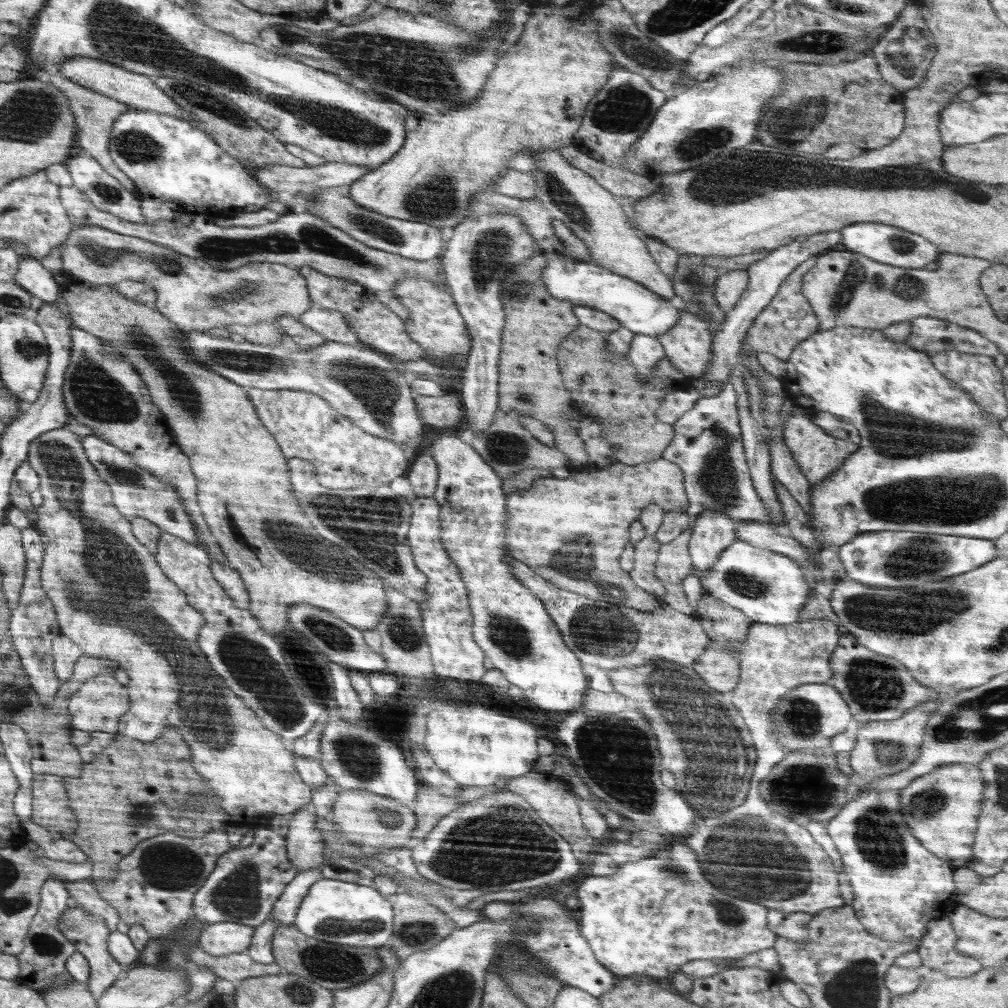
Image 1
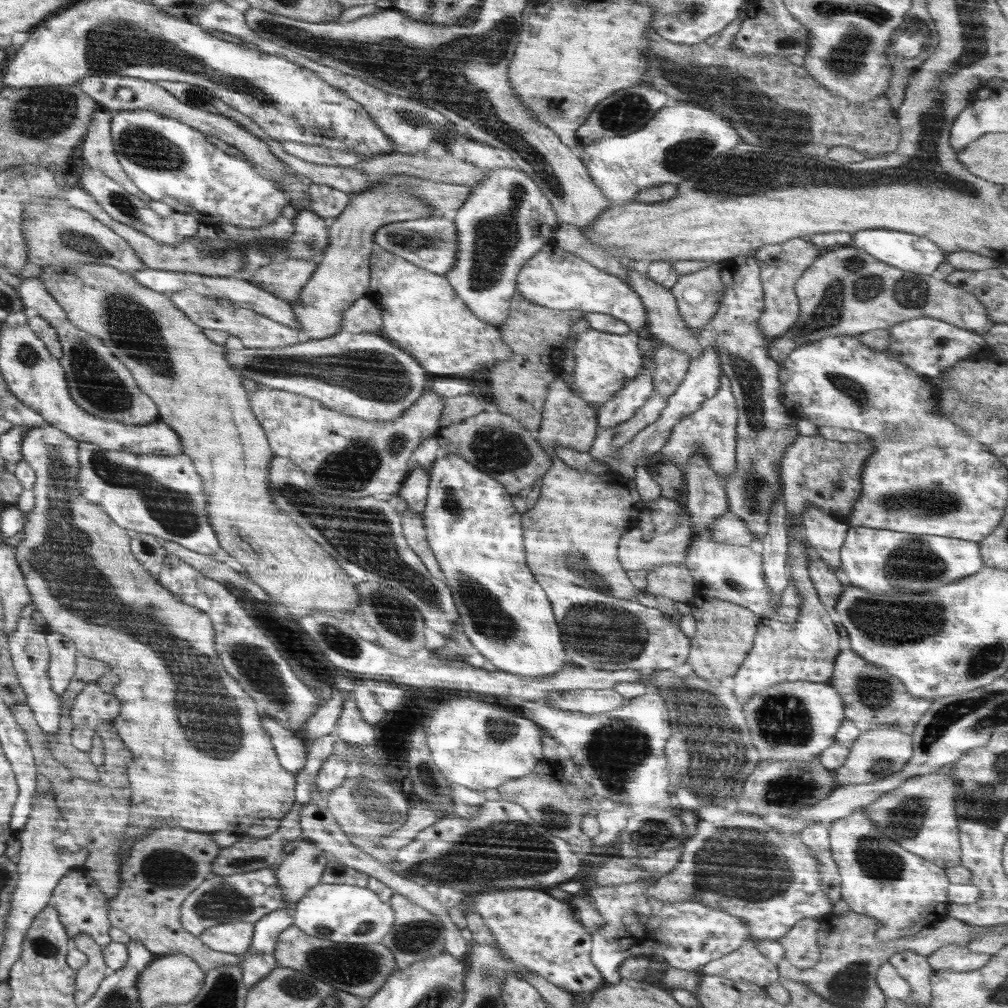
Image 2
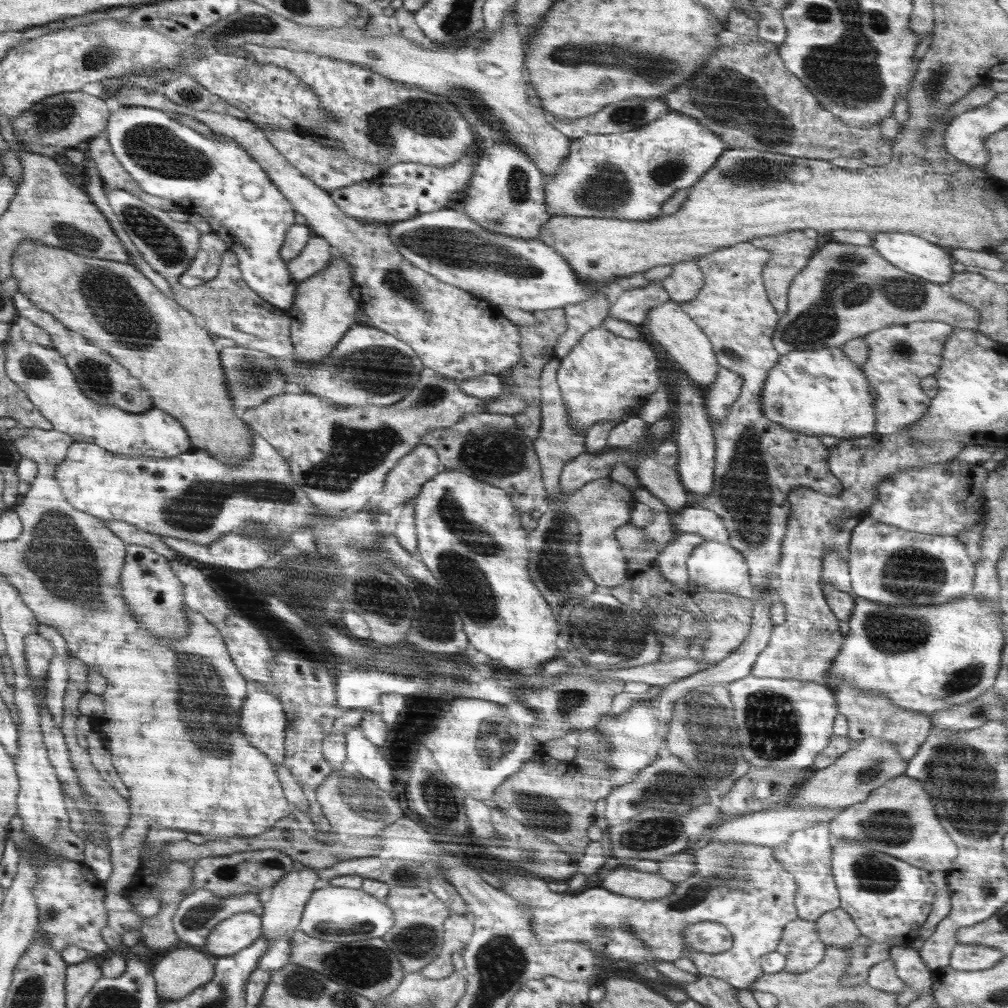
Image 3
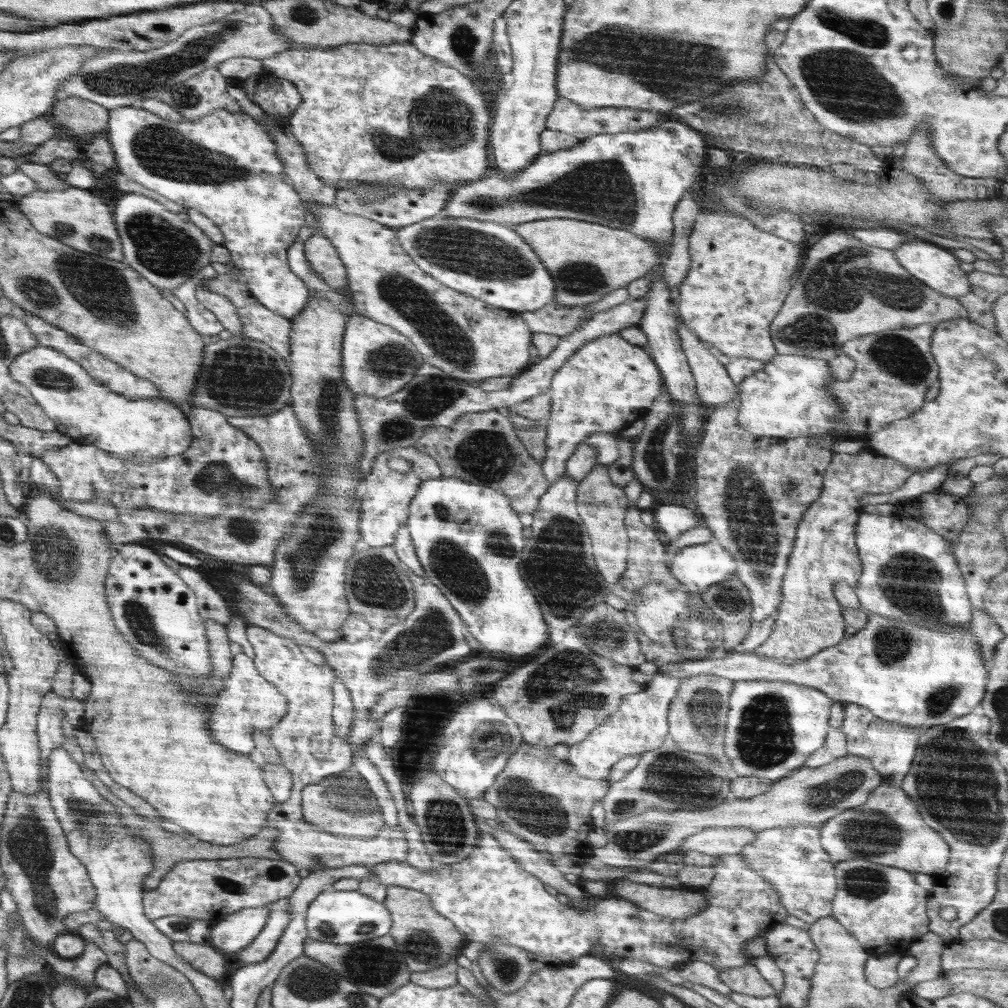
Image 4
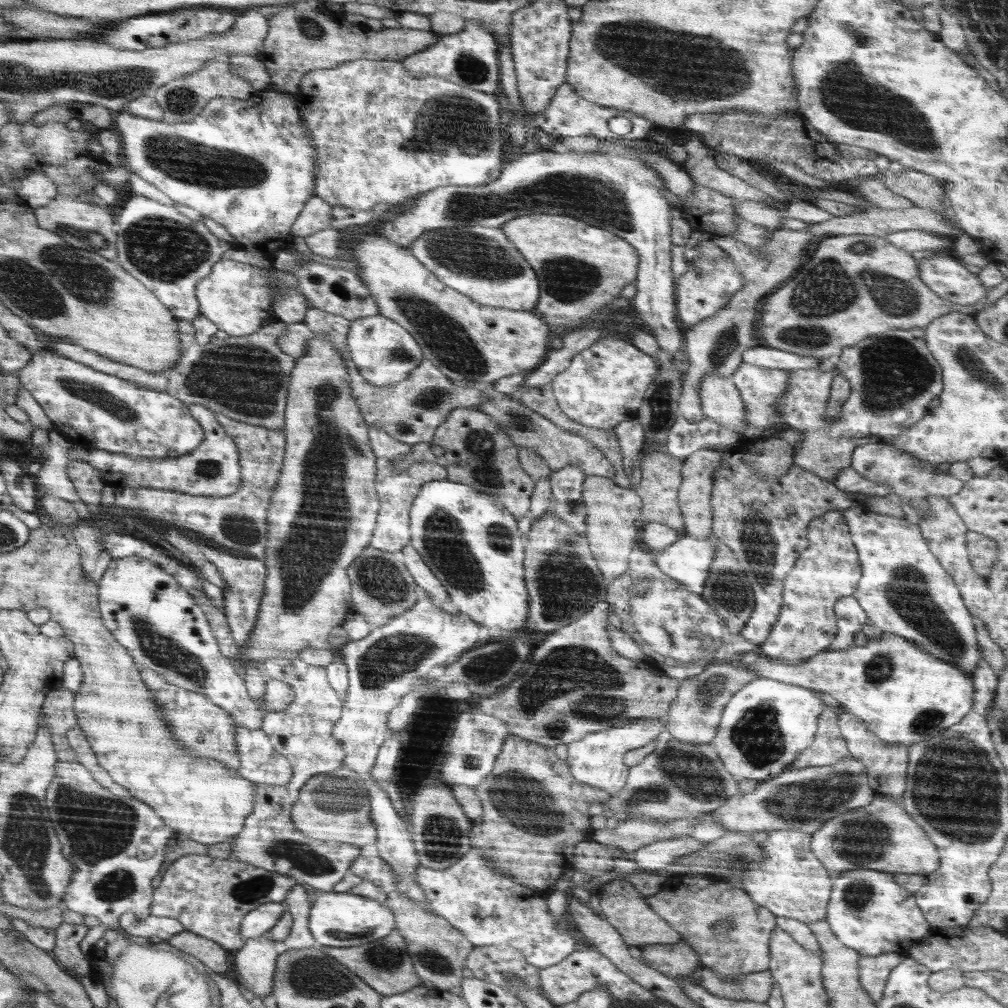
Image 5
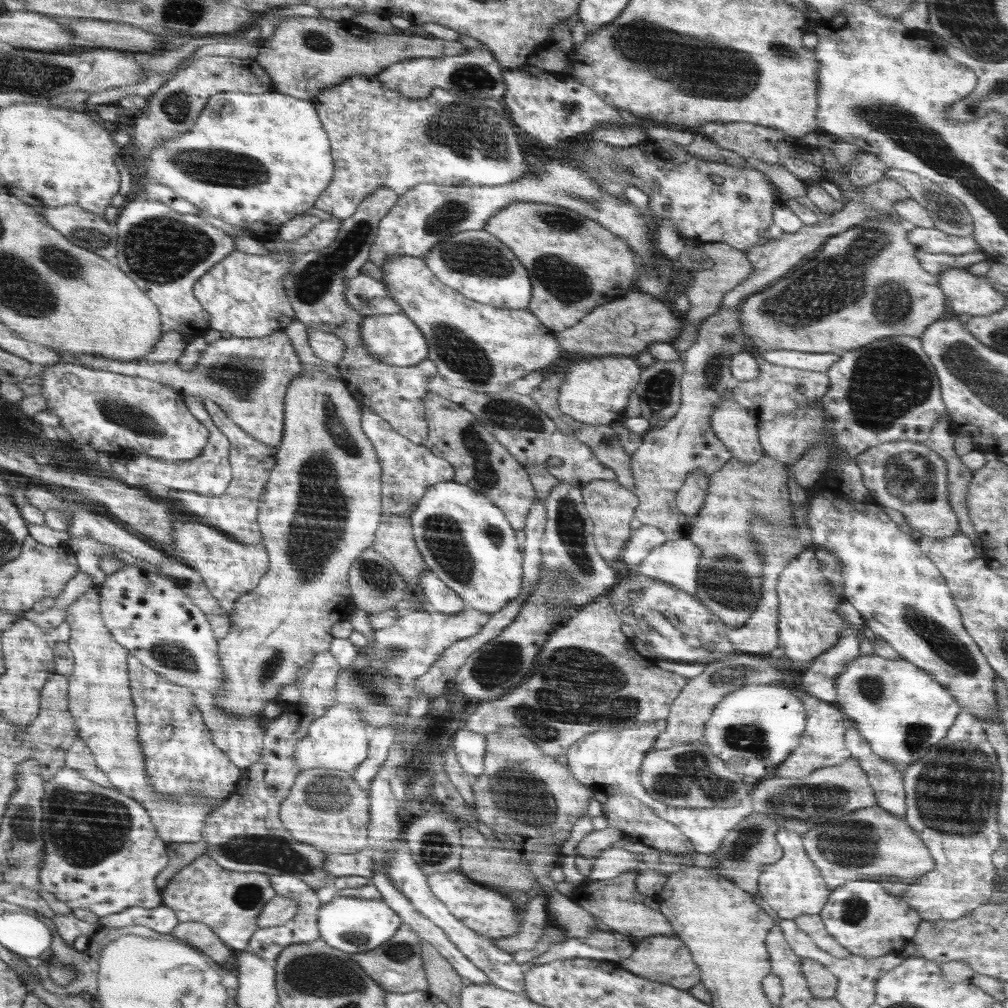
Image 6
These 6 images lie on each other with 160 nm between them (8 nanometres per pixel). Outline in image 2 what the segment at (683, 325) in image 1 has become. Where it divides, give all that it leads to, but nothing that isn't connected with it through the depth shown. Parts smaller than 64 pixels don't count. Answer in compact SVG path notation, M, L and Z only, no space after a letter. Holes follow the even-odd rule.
M713 263L704 270L679 275L676 285L670 290L674 296L682 320L687 329L699 338L701 330L707 326L720 308L720 299L724 295L724 284L720 276L720 263ZM657 343L654 351L656 364L653 372L654 393L669 397L680 386L691 360L688 360L686 354L680 354L678 351L669 344Z

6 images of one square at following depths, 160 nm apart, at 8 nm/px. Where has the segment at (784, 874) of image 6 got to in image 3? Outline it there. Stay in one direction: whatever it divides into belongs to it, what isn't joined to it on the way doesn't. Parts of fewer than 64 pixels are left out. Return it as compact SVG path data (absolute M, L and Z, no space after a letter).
M820 822L812 828L794 832L788 836L784 850L774 848L773 855L776 860L794 877L797 884L795 908L802 920L815 921L824 913L836 910L840 904L839 890L837 889L832 872L830 846L830 828L826 822Z

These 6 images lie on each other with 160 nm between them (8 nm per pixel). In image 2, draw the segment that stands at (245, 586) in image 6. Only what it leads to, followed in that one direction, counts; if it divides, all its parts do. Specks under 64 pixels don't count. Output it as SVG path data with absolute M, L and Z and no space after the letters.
M262 714L260 724L266 730L268 736L271 736L272 748L279 757L280 764L288 772L298 774L307 765L307 754L304 752L304 743L290 729L280 725L280 721Z

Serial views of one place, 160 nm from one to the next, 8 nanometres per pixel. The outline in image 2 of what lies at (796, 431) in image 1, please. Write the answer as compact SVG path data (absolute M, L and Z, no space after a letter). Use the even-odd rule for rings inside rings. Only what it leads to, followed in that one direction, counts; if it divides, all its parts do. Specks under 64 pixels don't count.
M798 435L792 444L786 448L781 460L781 477L784 483L784 505L787 510L787 531L790 529L790 518L796 516L796 522L801 523L801 514L808 504L816 504L828 516L840 522L845 518L860 500L861 470L867 458L873 451L868 441L862 443L844 443L828 440L822 435ZM839 484L839 487L835 487Z

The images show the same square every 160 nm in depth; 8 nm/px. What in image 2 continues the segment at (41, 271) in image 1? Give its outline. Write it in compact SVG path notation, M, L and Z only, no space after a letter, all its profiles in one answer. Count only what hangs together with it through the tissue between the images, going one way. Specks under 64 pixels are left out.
M38 277L24 278L16 290L20 302L29 314L37 314L52 322L51 327L57 332L62 347L62 366L67 375L71 396L76 404L86 412L104 420L113 420L132 426L144 426L156 420L156 403L139 389L131 371L118 361L113 349L92 333L80 329L66 316L64 309L44 288Z

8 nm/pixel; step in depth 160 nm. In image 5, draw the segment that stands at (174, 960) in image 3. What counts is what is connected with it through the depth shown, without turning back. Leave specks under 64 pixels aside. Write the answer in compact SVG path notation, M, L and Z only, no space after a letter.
M183 930L167 940L174 949L200 960L215 973L226 972L226 950L214 940Z

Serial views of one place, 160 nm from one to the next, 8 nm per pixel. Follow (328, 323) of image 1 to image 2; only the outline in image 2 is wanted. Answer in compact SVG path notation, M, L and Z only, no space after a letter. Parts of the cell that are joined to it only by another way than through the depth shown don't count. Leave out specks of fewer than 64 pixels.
M358 298L342 313L339 331L352 334L379 333L383 322L380 310L370 298Z

